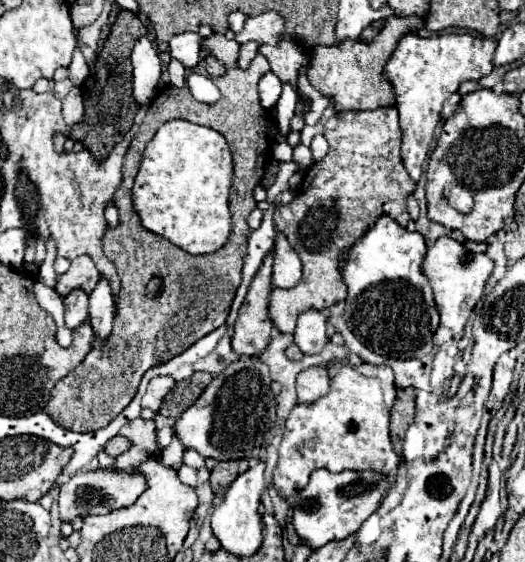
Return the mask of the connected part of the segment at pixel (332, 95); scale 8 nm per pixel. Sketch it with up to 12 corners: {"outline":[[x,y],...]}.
{"outline":[[390,16],[372,42],[308,50],[308,82],[336,112],[394,106],[384,66],[422,18]]}

